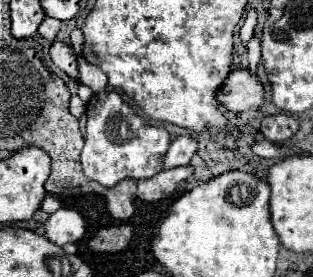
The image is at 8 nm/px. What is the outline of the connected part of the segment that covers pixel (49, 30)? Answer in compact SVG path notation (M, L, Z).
M46 16L46 18L44 18L44 22L40 24L38 32L40 32L46 40L50 40L50 42L52 42L52 38L54 38L54 36L56 36L56 32L58 32L58 28L60 28L60 20Z

